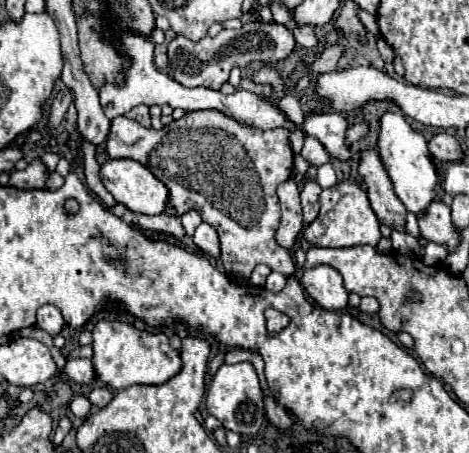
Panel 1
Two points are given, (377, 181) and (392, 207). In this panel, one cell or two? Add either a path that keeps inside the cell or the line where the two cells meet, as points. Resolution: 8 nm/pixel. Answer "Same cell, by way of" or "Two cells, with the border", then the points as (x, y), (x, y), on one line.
Same cell, by way of (386, 194)

